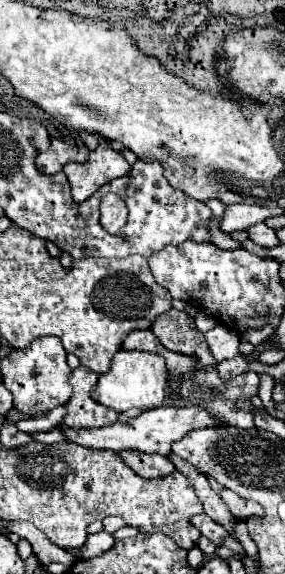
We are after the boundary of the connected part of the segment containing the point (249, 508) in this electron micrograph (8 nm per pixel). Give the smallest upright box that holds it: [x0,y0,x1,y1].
[220,487,262,519]

